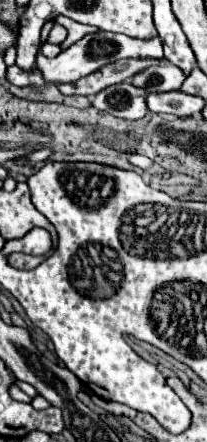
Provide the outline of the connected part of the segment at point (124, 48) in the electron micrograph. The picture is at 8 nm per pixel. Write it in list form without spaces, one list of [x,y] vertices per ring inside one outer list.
[[[97,31],[91,35],[85,35],[83,39],[79,39],[77,43],[73,43],[69,49],[61,51],[61,55],[57,55],[55,59],[47,59],[41,53],[36,57],[36,64],[43,75],[43,79],[51,85],[59,85],[59,83],[75,83],[77,79],[89,75],[91,71],[97,71],[99,67],[107,65],[107,63],[115,63],[119,59],[125,57],[155,57],[161,59],[163,57],[163,47],[161,47],[161,39],[131,39],[127,35],[121,33],[105,33],[105,31]]]

